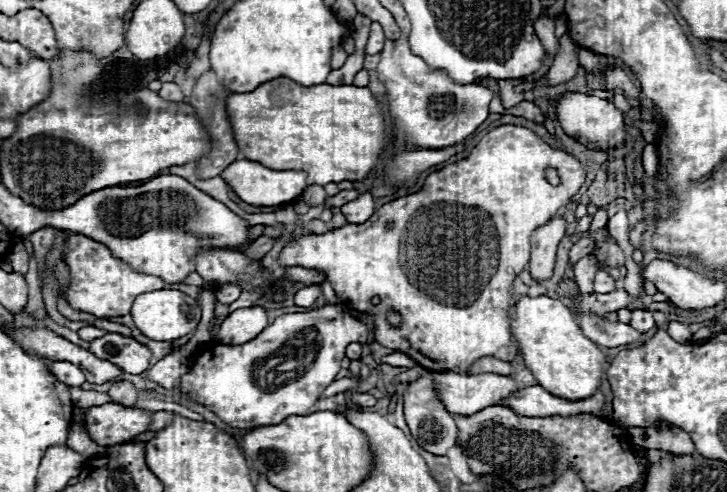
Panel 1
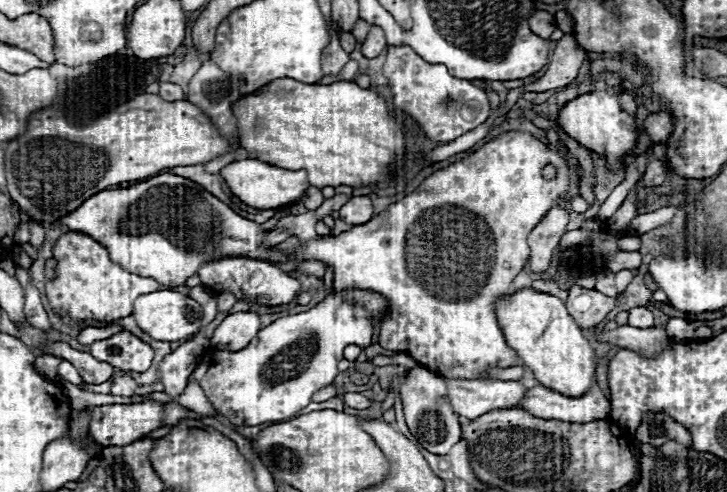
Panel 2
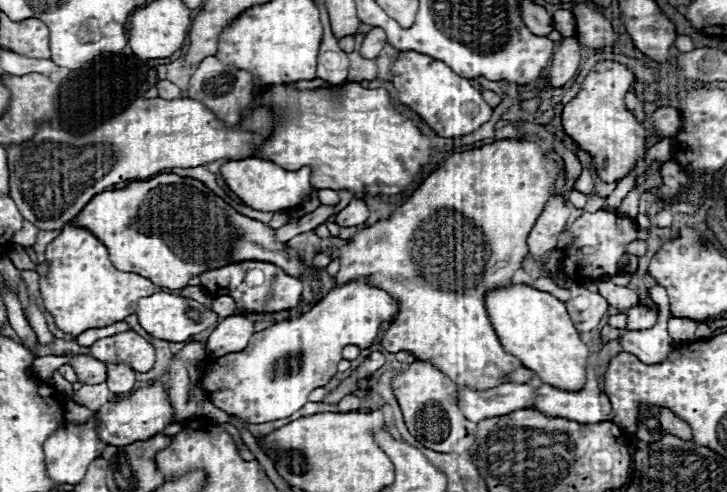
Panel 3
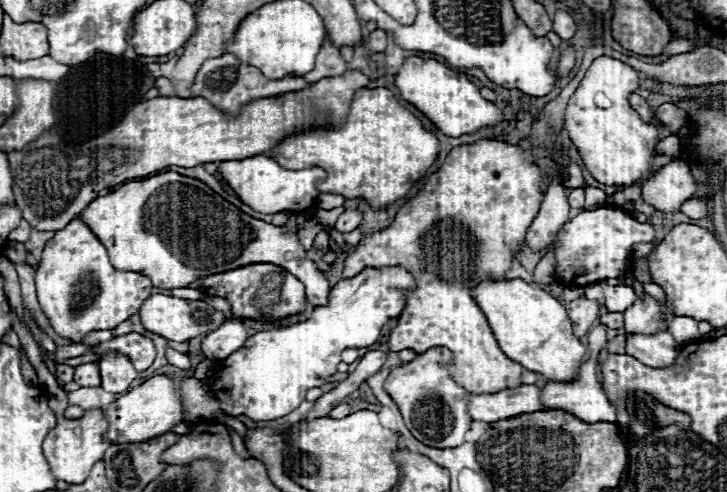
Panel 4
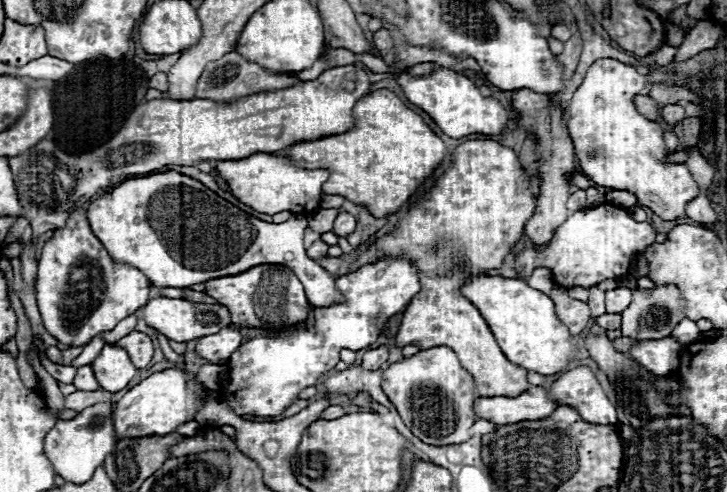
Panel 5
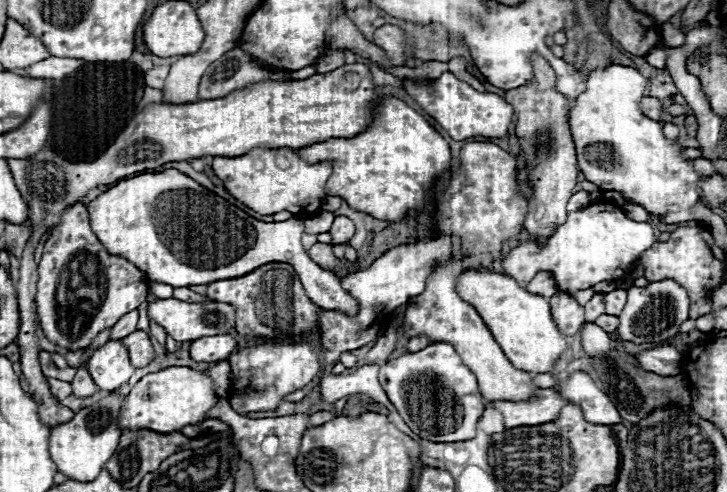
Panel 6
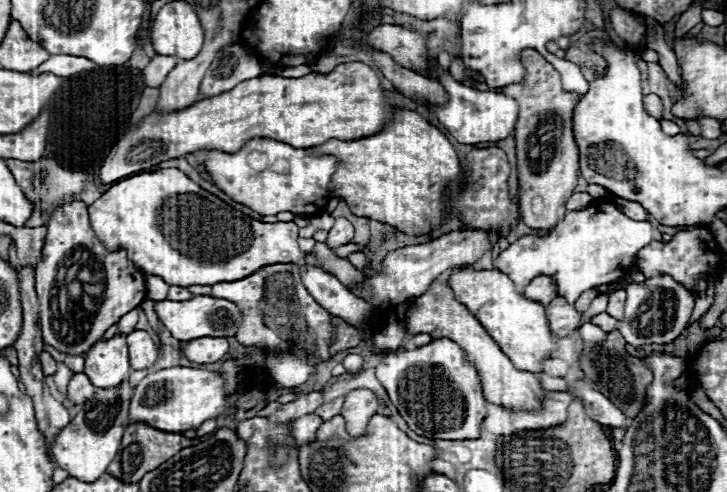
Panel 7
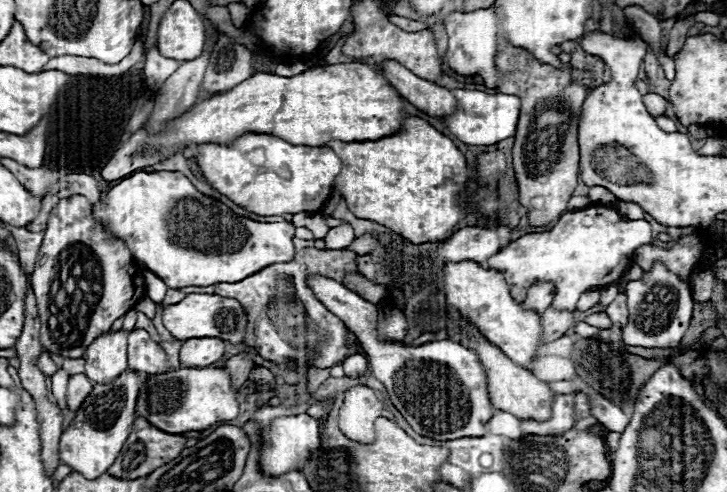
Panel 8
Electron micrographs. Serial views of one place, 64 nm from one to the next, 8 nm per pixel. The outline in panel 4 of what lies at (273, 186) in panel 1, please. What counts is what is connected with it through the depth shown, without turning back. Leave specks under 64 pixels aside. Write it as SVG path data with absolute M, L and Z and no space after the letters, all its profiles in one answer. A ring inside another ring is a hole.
M252 156L246 160L228 160L220 162L218 166L222 178L228 182L228 186L238 194L238 198L248 204L252 210L262 214L276 214L276 212L302 212L316 204L318 188L316 184L326 178L326 172L322 168L306 168L306 170L288 170L282 168L274 158L268 156Z

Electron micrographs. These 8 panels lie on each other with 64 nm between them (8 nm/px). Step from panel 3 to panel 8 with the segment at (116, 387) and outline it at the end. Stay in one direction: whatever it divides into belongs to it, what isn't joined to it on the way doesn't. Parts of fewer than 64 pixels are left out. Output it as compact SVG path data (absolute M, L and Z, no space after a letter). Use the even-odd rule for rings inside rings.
M126 330L118 332L102 332L84 354L86 360L86 376L92 382L106 382L118 378L126 368Z

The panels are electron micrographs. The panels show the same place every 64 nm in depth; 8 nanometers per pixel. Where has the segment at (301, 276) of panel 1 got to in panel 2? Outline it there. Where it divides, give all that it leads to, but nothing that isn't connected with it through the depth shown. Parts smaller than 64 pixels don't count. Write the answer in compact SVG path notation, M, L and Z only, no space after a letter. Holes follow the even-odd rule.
M310 260L310 262L300 262L298 272L304 272L304 274L312 274L316 278L322 278L324 276L324 270L326 270L326 264L324 262L318 262L318 260Z

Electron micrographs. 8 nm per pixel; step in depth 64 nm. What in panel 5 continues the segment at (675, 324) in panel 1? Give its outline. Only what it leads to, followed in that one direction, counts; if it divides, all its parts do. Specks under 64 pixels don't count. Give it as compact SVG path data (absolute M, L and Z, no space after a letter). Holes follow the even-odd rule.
M684 318L672 332L672 336L678 340L678 342L694 342L698 336L700 336L700 330L696 328L696 322Z

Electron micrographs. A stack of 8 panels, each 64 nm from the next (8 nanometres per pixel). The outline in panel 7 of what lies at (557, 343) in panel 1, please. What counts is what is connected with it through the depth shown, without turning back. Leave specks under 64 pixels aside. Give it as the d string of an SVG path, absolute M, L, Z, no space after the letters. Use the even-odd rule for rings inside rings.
M472 266L454 268L448 284L454 292L454 298L476 316L476 320L502 348L502 352L506 352L516 368L526 372L542 370L540 362L556 348L556 338L550 334L542 304L516 294L512 280L500 270L474 270Z

